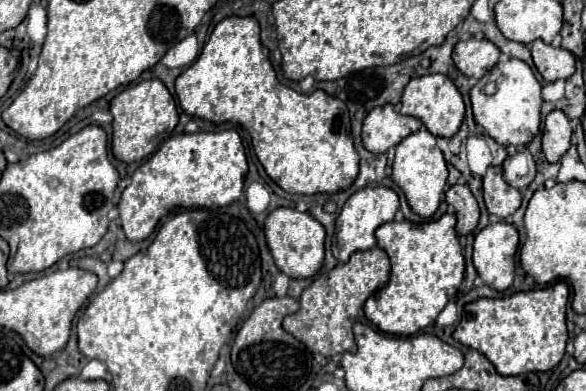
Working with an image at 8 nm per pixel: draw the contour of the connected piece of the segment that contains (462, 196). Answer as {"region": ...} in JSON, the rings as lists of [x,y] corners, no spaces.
{"region":[[[456,184],[446,192],[446,202],[454,208],[456,212],[456,232],[458,234],[468,234],[476,228],[480,212],[478,212],[478,202],[472,196],[470,188],[466,184]]]}

